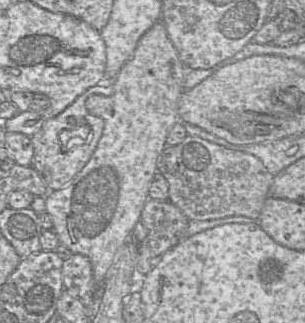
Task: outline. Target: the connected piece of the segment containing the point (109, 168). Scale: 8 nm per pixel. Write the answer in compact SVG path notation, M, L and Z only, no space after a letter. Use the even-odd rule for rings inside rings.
M160 20L141 37L133 56L121 68L113 83L114 94L109 97L91 95L86 100L89 113L104 120L102 136L83 169L63 188L48 191L45 198L45 211L52 219L52 230L60 243L90 260L94 280L100 285L100 298L105 275L120 248L127 245L129 235L140 220L142 209L149 199L149 185L158 171L158 159L167 146L167 135L172 126L180 122L178 102L184 92L184 81L185 65Z

